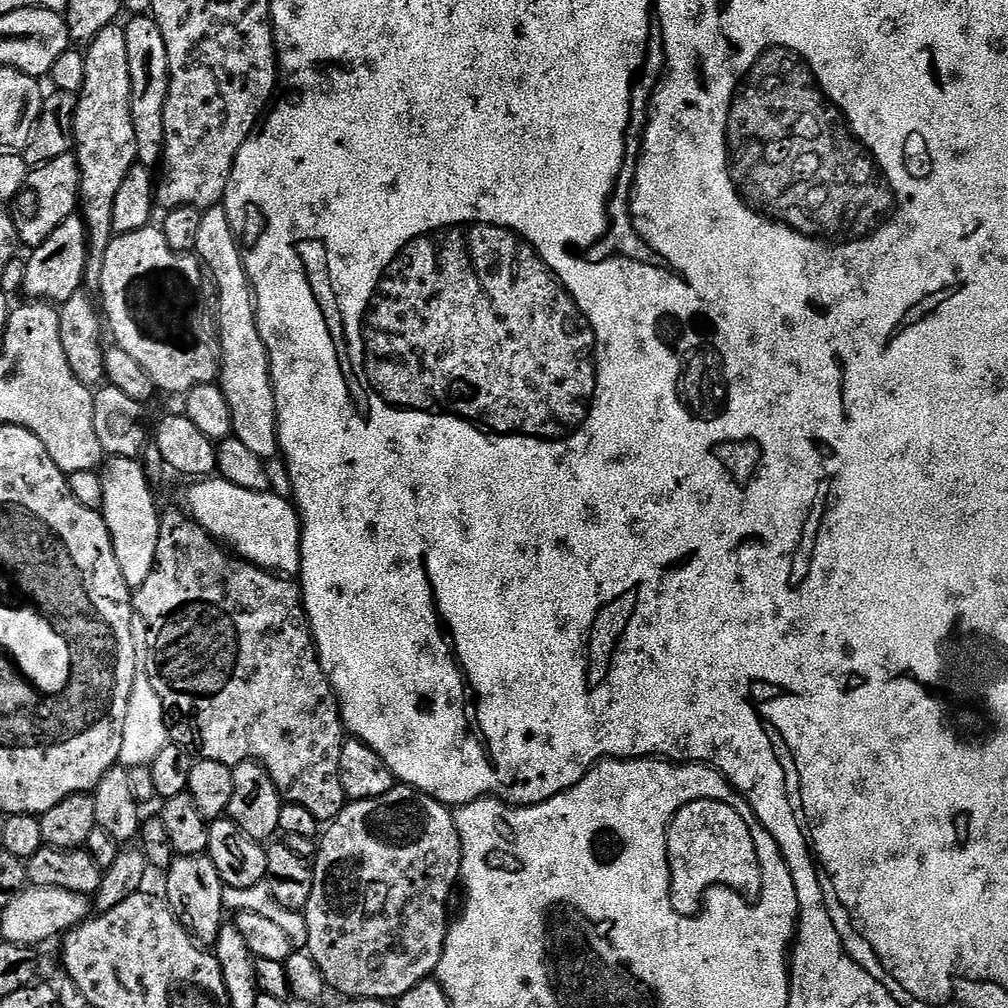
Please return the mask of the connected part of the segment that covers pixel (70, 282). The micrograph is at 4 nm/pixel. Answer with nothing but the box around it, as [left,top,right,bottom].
[24,214,88,306]

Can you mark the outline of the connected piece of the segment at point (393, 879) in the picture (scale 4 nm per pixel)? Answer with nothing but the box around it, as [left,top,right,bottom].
[303,786,460,1000]

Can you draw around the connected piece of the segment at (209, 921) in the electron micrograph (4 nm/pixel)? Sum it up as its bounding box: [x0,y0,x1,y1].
[164,854,226,946]

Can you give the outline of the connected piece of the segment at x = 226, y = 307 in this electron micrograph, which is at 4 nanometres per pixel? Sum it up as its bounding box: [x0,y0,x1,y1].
[195,206,278,460]

